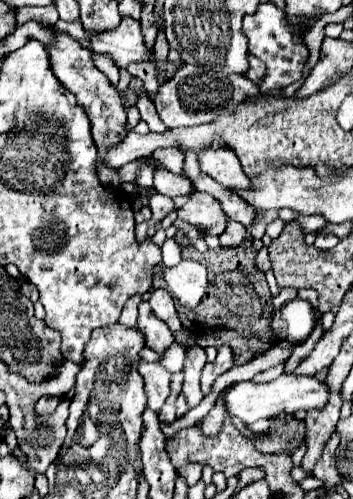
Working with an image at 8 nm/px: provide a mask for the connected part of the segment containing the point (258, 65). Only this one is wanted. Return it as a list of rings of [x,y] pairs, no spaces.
[[[249,54],[249,72],[245,72],[245,76],[247,76],[249,80],[253,80],[255,84],[259,84],[261,78],[263,78],[263,74],[265,74],[263,62],[259,62],[255,56]]]

